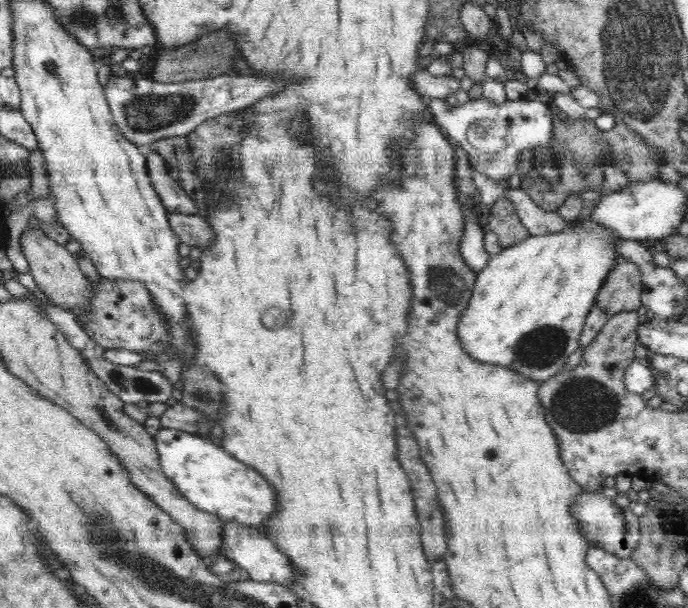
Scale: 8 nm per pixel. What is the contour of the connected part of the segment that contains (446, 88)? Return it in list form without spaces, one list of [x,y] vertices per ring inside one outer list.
[[[426,69],[416,72],[412,76],[414,89],[420,92],[424,100],[432,98],[446,99],[452,96],[460,88],[461,81],[454,76],[432,76]]]

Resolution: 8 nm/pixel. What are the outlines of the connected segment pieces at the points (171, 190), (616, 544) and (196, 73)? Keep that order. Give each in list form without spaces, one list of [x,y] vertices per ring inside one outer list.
[[[149,148],[144,151],[147,152],[147,169],[152,186],[167,210],[197,215],[196,203],[188,196],[180,183],[170,176],[160,153],[151,152]]]
[[[583,491],[575,503],[571,506],[571,512],[575,520],[578,520],[579,528],[587,537],[590,545],[599,545],[606,552],[625,559],[631,557],[638,548],[640,541],[639,516],[632,513],[629,508],[622,508],[600,491]]]
[[[212,32],[212,36],[202,36],[200,42],[188,44],[188,48],[177,48],[175,51],[166,51],[158,55],[151,79],[174,83],[217,77],[224,74],[230,64],[234,64],[232,58],[240,58],[240,52],[234,50],[234,44],[222,32]]]

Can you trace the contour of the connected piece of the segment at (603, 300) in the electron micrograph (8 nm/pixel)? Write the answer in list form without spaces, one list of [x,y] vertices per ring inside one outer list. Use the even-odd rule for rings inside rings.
[[[620,259],[604,279],[596,297],[597,308],[609,316],[636,311],[642,306],[643,280],[636,263]]]

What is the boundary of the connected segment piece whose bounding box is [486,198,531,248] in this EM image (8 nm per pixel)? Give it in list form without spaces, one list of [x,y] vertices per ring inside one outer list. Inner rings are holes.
[[[508,198],[495,200],[488,210],[489,225],[486,229],[496,234],[497,240],[503,248],[518,244],[531,235],[522,225],[514,205]]]

